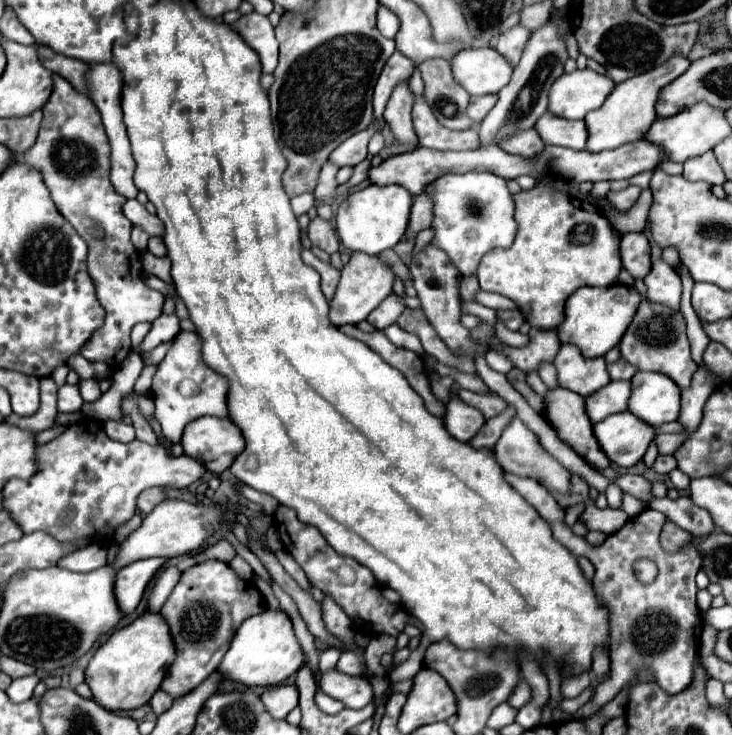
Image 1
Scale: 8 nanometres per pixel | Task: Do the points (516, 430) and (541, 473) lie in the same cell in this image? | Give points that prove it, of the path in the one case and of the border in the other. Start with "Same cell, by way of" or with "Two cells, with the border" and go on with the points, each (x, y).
Same cell, by way of (532, 452)

